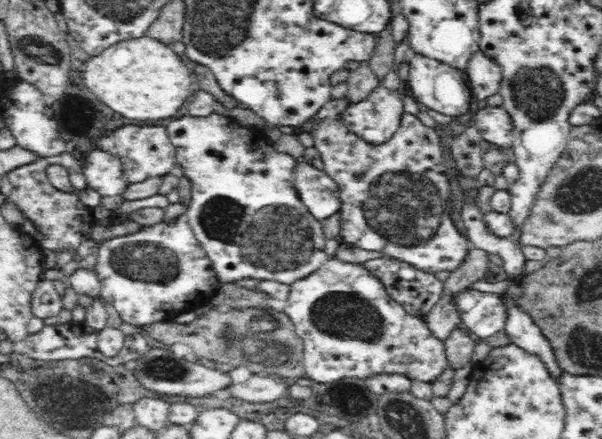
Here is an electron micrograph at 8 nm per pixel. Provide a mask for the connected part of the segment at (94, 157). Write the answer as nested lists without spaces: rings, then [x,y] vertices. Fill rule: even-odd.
[[[94,149],[86,157],[83,172],[89,188],[98,191],[102,197],[119,197],[129,189],[131,179],[125,172],[125,163],[116,152]]]

